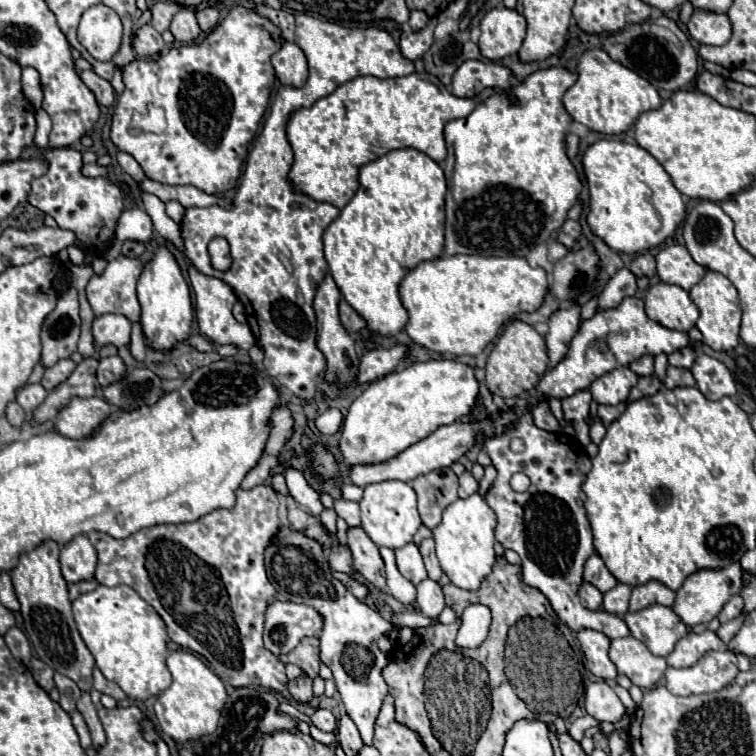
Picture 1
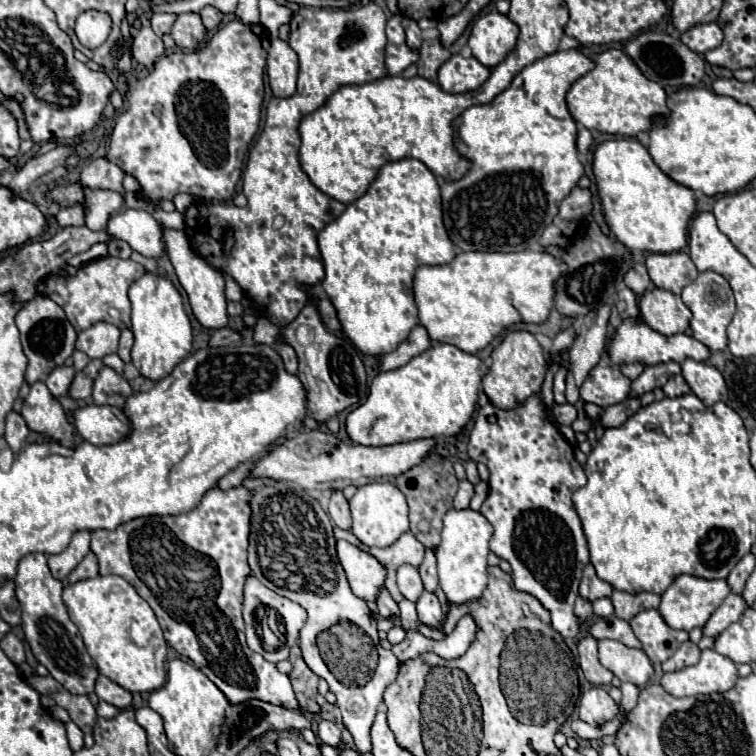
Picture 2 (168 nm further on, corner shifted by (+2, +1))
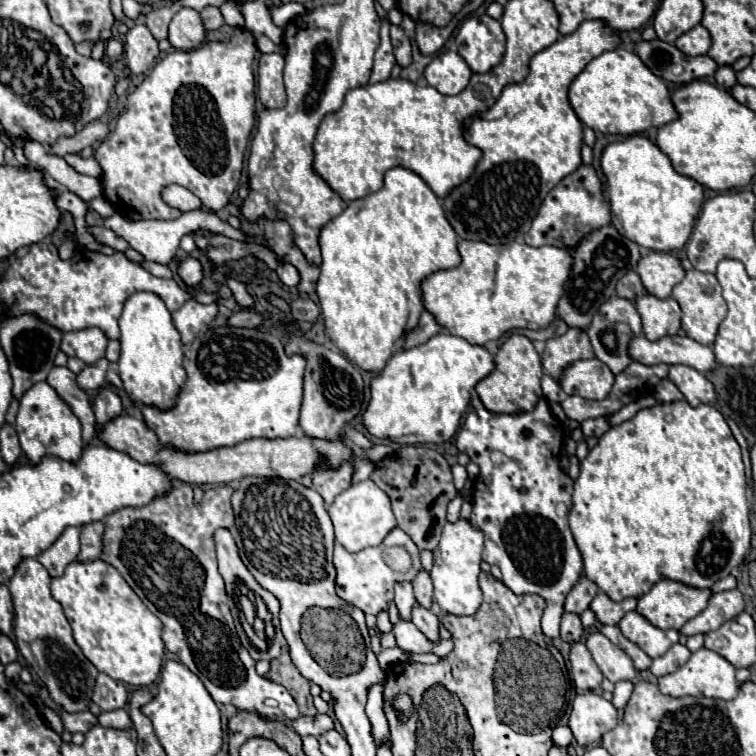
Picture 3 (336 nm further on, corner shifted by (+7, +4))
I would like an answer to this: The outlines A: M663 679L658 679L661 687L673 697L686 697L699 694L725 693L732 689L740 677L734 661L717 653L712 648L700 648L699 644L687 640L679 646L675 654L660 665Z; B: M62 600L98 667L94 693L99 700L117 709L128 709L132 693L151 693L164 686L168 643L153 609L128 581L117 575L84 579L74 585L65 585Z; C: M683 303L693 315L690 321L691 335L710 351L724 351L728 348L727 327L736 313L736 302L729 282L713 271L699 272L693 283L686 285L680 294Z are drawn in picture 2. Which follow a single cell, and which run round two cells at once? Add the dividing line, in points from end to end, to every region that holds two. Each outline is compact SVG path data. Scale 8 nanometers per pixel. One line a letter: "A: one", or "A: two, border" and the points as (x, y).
A: two, border (702, 650), (694, 664), (678, 670), (661, 673)
B: two, border (99, 674), (104, 674), (131, 694)
C: one

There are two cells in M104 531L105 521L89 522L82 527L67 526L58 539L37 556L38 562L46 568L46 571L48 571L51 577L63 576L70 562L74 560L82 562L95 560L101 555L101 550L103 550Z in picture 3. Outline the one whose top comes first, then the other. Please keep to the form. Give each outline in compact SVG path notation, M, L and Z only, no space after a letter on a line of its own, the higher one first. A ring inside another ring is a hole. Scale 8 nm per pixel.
M105 521L89 522L80 529L80 553L78 561L95 560L101 555L103 550L103 536L105 531Z
M67 526L58 539L37 556L51 577L63 576L68 564L77 560L81 548L79 537L79 527Z

